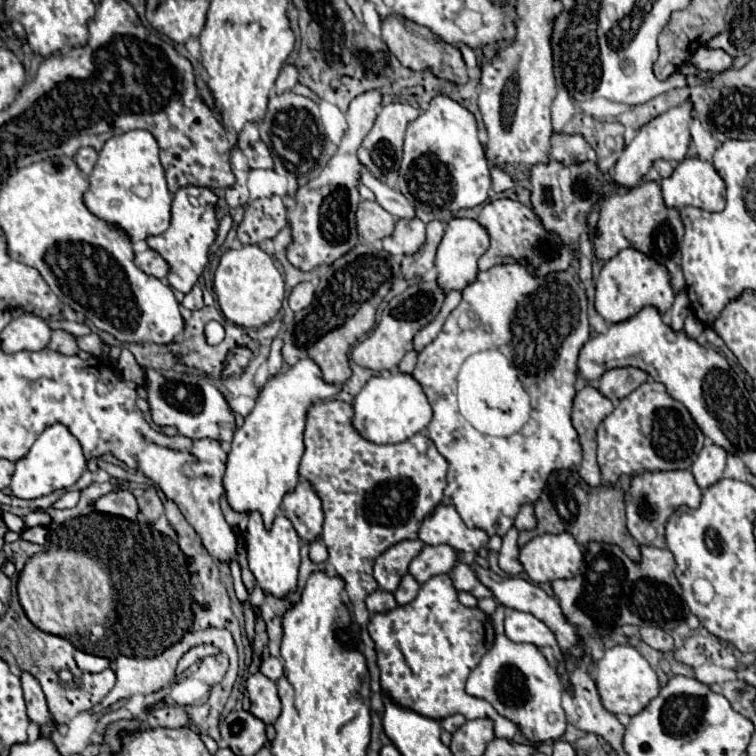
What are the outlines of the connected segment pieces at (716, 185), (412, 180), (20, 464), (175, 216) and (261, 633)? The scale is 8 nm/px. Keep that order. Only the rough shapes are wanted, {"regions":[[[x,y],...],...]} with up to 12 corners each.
{"regions":[[[686,157],[662,179],[668,207],[722,211],[726,185],[710,161]],[[438,93],[404,137],[398,187],[428,213],[488,199],[474,115]],[[66,425],[42,431],[16,461],[10,489],[38,499],[86,469]],[[180,187],[170,227],[146,237],[168,261],[170,285],[188,293],[218,229],[208,187]],[[264,620],[255,621],[253,655],[260,655],[268,647]]]}

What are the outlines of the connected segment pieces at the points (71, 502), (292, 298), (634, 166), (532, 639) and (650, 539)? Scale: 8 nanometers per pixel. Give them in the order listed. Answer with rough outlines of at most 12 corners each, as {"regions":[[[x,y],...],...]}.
{"regions":[[[67,491],[52,507],[65,509],[74,507],[80,492]],[[310,281],[298,283],[288,295],[290,309],[296,313],[314,299]],[[692,103],[642,125],[612,179],[640,183],[656,159],[686,157]],[[510,611],[508,639],[554,647],[554,633],[532,613]],[[644,471],[624,495],[628,531],[664,547],[668,517],[696,509],[690,471]]]}

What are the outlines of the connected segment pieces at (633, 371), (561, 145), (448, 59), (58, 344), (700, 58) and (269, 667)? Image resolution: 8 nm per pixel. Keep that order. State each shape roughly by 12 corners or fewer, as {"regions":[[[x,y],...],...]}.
{"regions":[[[636,367],[608,369],[598,389],[614,403],[648,375]],[[552,133],[550,153],[560,163],[596,161],[578,133]],[[404,17],[382,19],[382,39],[408,69],[468,81],[454,45]],[[54,329],[48,347],[62,355],[80,351],[76,337]],[[700,47],[690,63],[704,73],[732,67],[734,57],[722,49]],[[264,657],[260,671],[276,681],[282,675],[278,657]]]}

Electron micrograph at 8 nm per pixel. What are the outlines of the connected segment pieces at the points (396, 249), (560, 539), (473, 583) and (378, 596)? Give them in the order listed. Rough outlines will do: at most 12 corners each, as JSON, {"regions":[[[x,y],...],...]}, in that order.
{"regions":[[[418,217],[398,219],[384,239],[392,255],[416,253],[426,225]],[[544,533],[520,547],[530,581],[574,577],[582,547],[570,533]],[[456,563],[450,571],[458,591],[470,591],[476,599],[492,597],[480,583],[472,565]],[[376,589],[368,595],[366,607],[384,613],[396,607],[392,593]]]}

